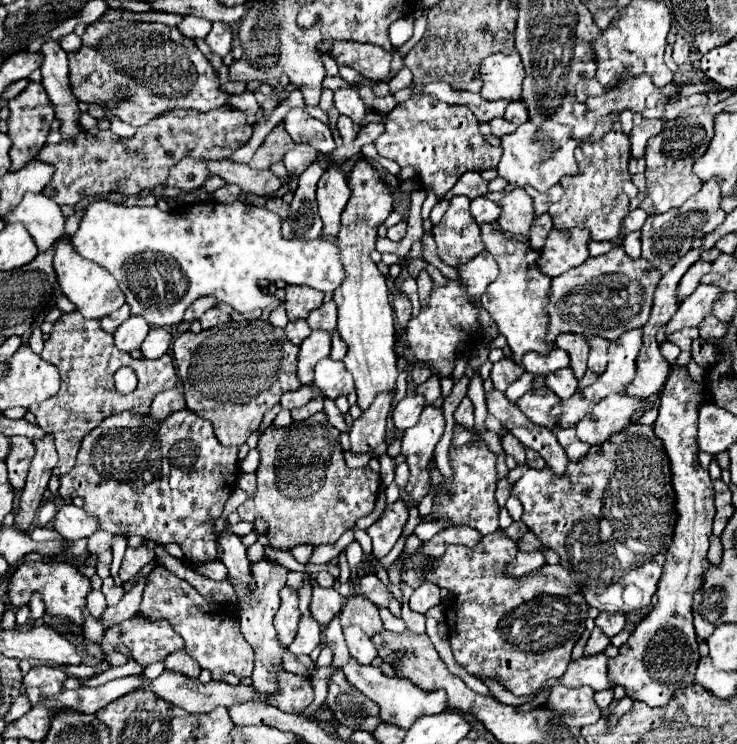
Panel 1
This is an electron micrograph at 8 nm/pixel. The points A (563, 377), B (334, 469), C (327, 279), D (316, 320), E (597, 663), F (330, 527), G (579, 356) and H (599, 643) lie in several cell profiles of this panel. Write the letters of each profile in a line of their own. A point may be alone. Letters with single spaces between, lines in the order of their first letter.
A
B F
C
D
E
G
H

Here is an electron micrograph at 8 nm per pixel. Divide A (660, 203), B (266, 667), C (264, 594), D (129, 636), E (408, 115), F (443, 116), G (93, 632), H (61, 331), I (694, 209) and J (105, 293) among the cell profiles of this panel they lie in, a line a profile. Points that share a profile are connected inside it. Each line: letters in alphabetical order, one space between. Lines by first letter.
A
B C
D
E F
G
H
I
J

